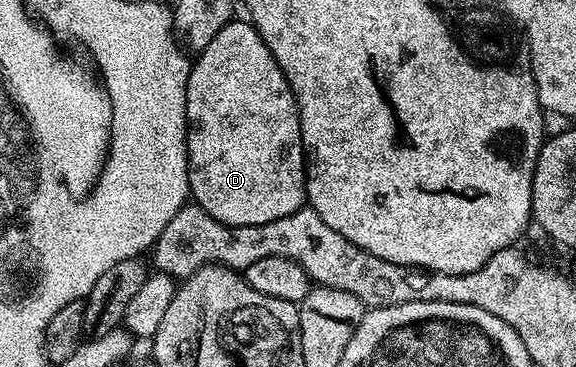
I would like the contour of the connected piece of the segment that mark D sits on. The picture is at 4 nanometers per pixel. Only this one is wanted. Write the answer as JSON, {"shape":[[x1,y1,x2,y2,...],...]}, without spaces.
{"shape":[[232,19,213,37,213,42,205,46,194,57,191,72,187,75,187,186,189,196,200,208,205,209,217,222,237,226,257,226,265,222,277,222,277,218,285,218,298,208,304,207,307,199,307,169,303,150,303,135,299,125,299,107,295,105,295,95,281,70,277,66,277,58,265,46,261,34,246,19]]}

